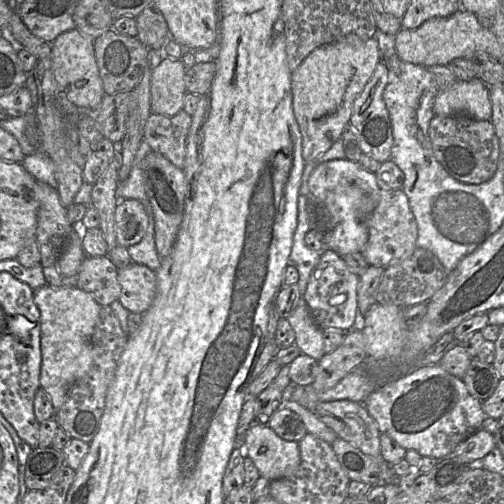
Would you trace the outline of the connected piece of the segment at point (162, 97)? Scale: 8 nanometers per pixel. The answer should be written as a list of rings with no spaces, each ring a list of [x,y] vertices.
[[[163,58],[151,74],[152,113],[174,116],[183,110],[187,93],[184,81],[186,68],[181,60]]]

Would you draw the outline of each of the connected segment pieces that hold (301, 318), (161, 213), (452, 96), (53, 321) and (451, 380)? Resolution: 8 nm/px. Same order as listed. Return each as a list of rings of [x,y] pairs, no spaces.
[[[303,297],[288,317],[288,321],[295,332],[294,344],[299,348],[301,354],[319,361],[325,355],[323,332],[314,321]]]
[[[155,151],[149,152],[141,161],[141,170],[145,193],[153,211],[156,249],[162,259],[170,254],[183,220],[186,177],[183,169]]]
[[[478,78],[456,81],[449,89],[438,92],[433,110],[437,116],[467,115],[476,120],[491,120],[489,87]]]
[[[44,285],[34,291],[34,302],[40,311],[41,369],[40,388],[50,397],[55,410],[60,409],[69,387],[84,377],[92,366],[91,336],[101,306],[78,287]]]
[[[439,364],[418,368],[378,387],[362,404],[381,433],[394,439],[405,450],[415,450],[422,457],[430,456],[437,460],[446,458],[462,441],[481,429],[486,418],[482,402],[469,393],[464,381],[449,374]]]

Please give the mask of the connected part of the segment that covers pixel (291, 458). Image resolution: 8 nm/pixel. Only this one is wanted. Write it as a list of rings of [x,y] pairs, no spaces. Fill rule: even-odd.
[[[253,422],[250,425],[239,446],[243,448],[245,455],[253,461],[260,476],[269,481],[294,476],[301,462],[298,442],[286,441],[280,438],[268,425],[258,422]]]

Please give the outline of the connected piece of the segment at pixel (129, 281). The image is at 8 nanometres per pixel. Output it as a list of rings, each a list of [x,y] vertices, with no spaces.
[[[131,262],[118,270],[120,296],[118,301],[130,313],[145,313],[157,294],[156,271],[145,265]]]

